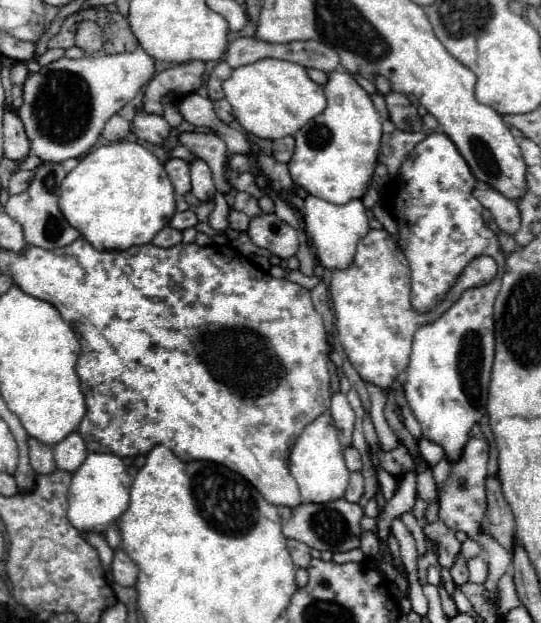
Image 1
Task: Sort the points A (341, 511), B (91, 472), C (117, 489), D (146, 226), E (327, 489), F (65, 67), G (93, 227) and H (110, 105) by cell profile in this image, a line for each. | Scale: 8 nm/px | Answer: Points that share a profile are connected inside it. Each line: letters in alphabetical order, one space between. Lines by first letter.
A
B C
D G
E
F H

